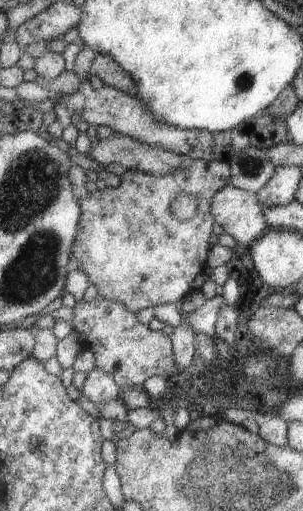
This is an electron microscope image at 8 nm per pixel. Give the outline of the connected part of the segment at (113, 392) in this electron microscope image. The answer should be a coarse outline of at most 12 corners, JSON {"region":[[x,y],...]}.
{"region":[[88,373],[81,392],[94,405],[121,400],[116,379]]}

